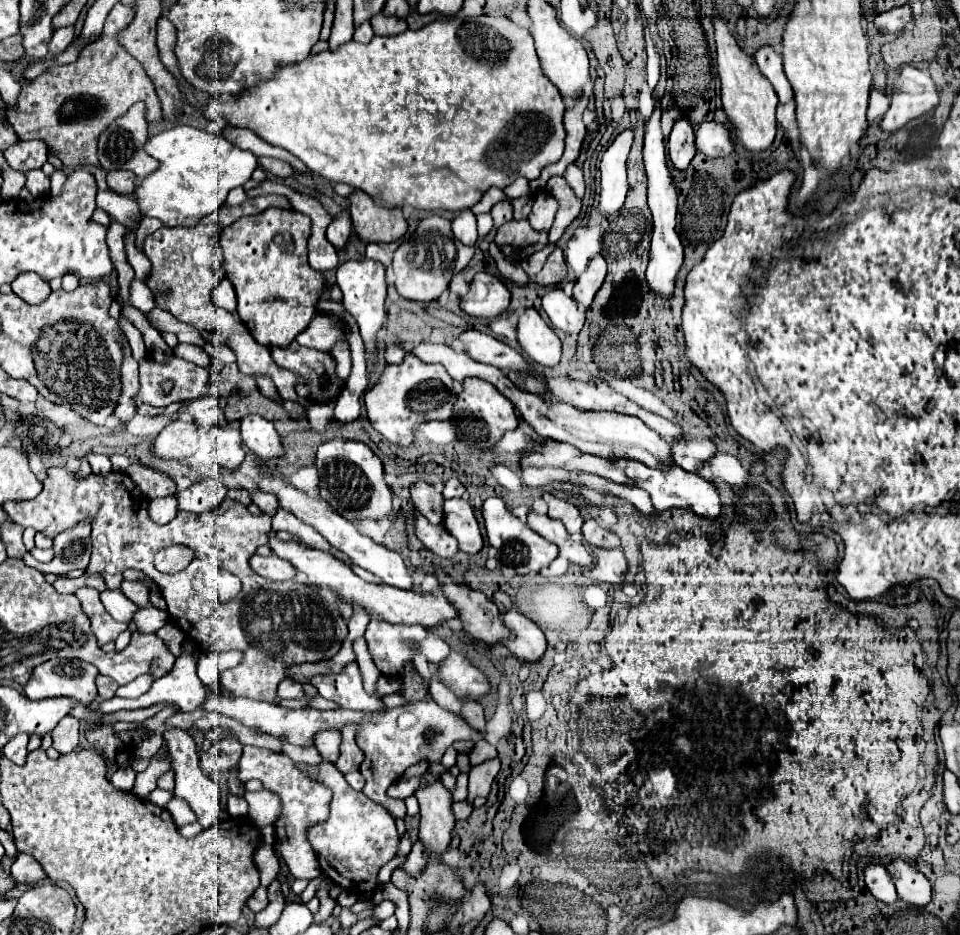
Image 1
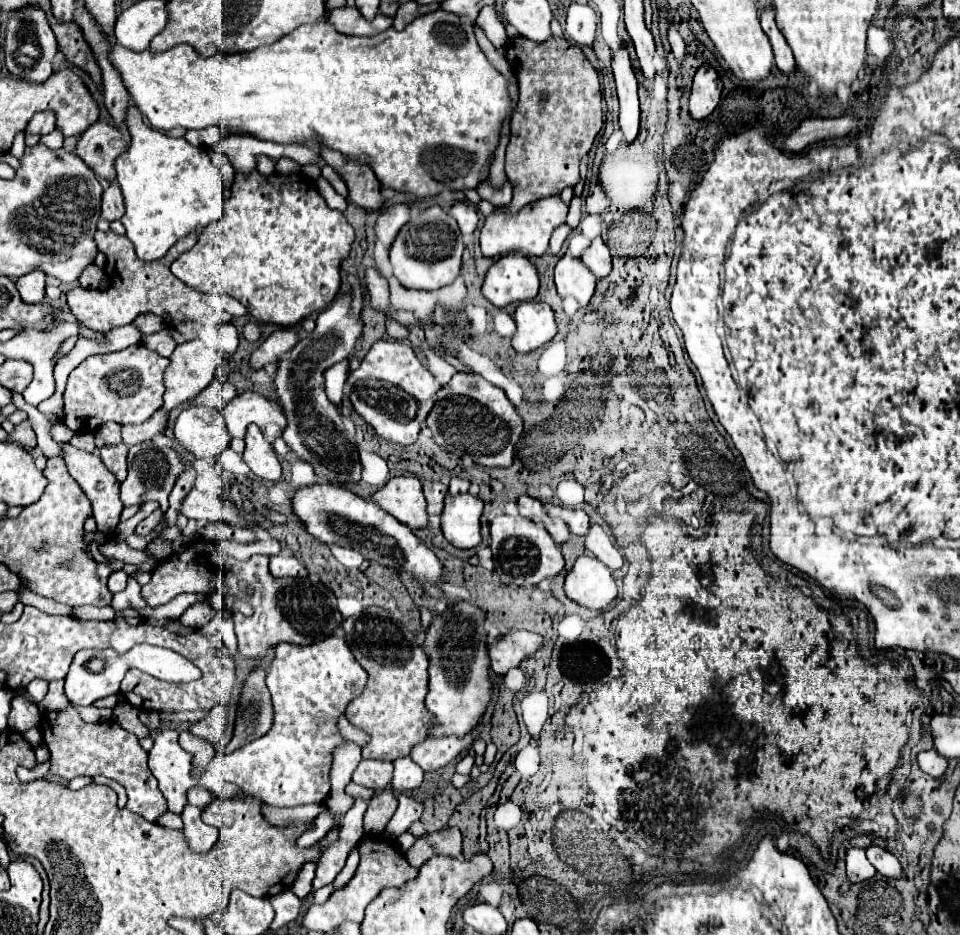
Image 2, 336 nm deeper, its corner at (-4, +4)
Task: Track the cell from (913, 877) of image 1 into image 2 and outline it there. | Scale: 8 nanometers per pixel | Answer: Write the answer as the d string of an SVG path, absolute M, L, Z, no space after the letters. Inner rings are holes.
M877 845L867 847L867 859L871 861L871 865L875 865L875 869L881 875L885 875L889 879L899 879L903 875L903 867L901 867L899 859L883 847L877 847Z

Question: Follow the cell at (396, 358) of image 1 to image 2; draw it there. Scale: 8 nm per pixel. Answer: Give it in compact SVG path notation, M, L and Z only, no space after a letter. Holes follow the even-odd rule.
M387 319L387 335L389 335L391 339L395 339L395 341L401 341L401 339L407 339L407 337L409 337L409 331L407 331L407 327L399 325L397 321Z

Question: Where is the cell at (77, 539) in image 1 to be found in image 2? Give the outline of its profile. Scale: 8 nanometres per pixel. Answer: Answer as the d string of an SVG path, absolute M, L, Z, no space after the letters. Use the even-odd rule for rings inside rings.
M145 441L143 445L133 445L129 449L129 475L121 483L121 499L125 499L125 507L129 505L141 505L145 501L157 501L161 509L165 511L169 505L169 493L177 481L177 477L185 471L183 459L167 447L157 447L151 441Z

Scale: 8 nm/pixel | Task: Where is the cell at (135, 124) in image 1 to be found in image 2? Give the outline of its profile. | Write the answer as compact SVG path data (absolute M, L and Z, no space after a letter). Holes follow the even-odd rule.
M93 123L77 143L77 155L93 169L99 179L115 179L115 159L129 147L131 135L109 125Z

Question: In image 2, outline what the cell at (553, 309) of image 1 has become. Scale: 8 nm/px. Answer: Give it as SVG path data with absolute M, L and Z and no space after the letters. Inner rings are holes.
M565 253L555 265L555 285L561 299L575 297L581 307L587 307L595 291L595 277L579 259Z

